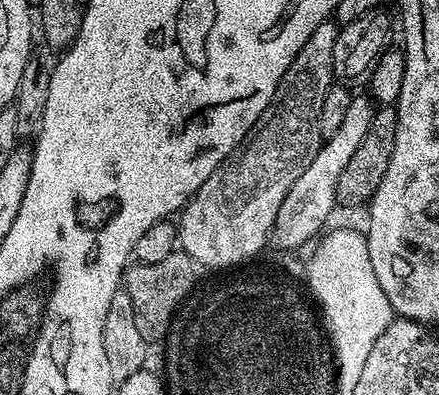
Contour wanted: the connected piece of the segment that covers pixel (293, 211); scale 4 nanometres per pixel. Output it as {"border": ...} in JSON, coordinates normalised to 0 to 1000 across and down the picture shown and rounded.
{"border":[[[838,238],[804,241],[800,266],[790,266],[790,289],[772,314],[772,327],[763,327],[763,337],[745,344],[731,365],[718,408],[708,408],[708,418],[690,428],[681,458],[672,458],[663,478],[654,478],[654,499],[645,499],[645,519],[636,519],[636,539],[626,549],[617,597],[620,623],[642,625],[640,635],[649,641],[670,638],[699,610],[724,603],[743,582],[740,562],[747,559],[759,524],[770,522],[772,448],[781,441],[790,408],[800,408],[809,377],[818,377],[818,357],[827,357],[827,344],[836,337],[836,316],[845,316],[852,278],[854,263]]]}

